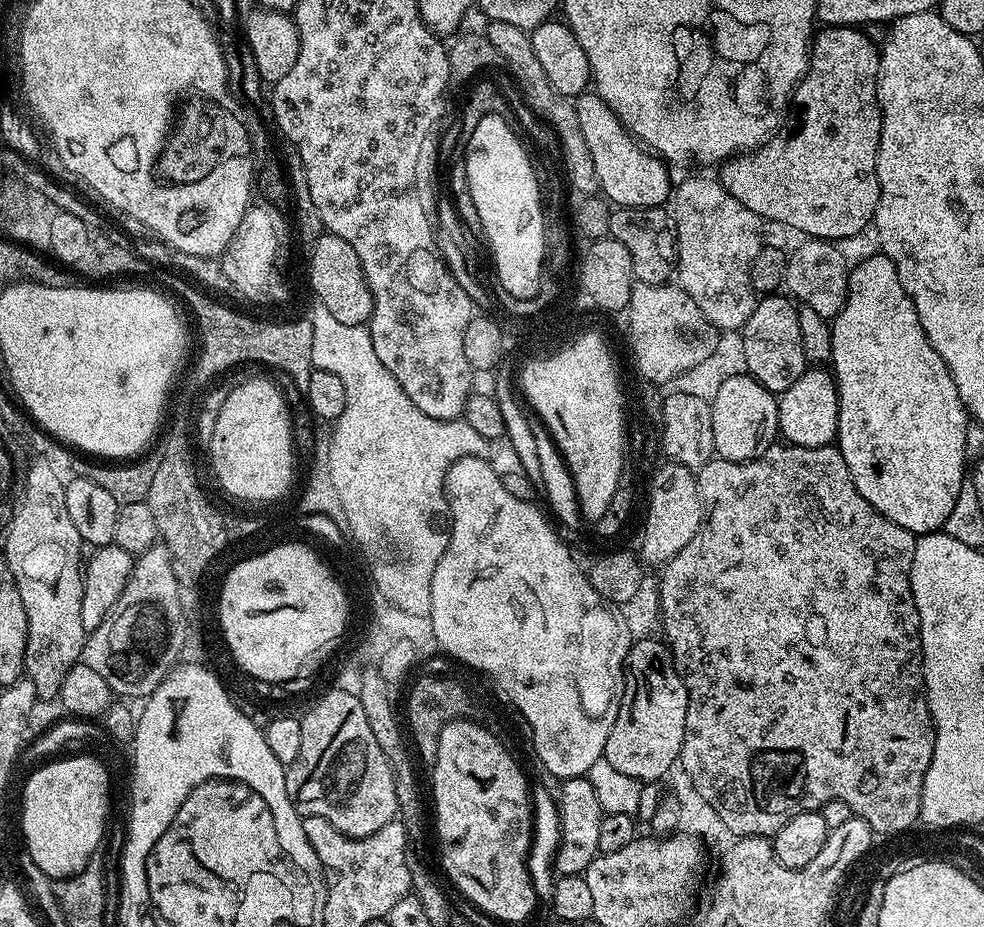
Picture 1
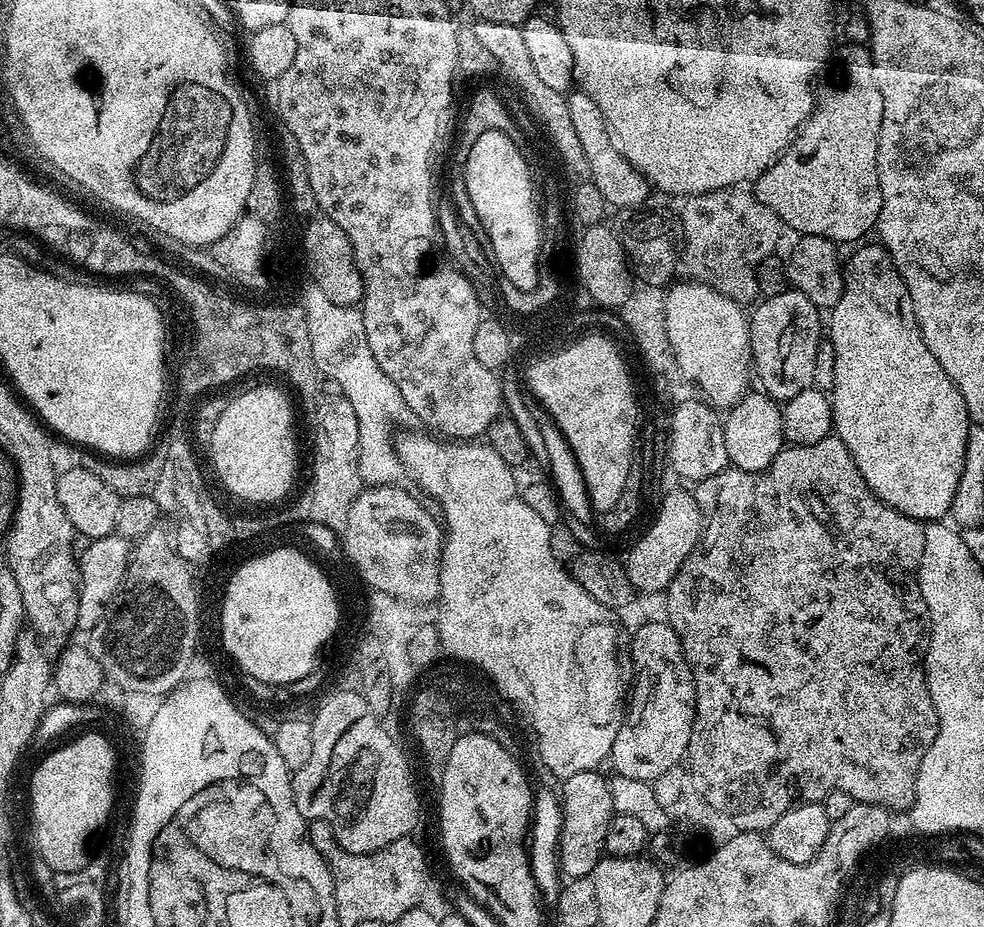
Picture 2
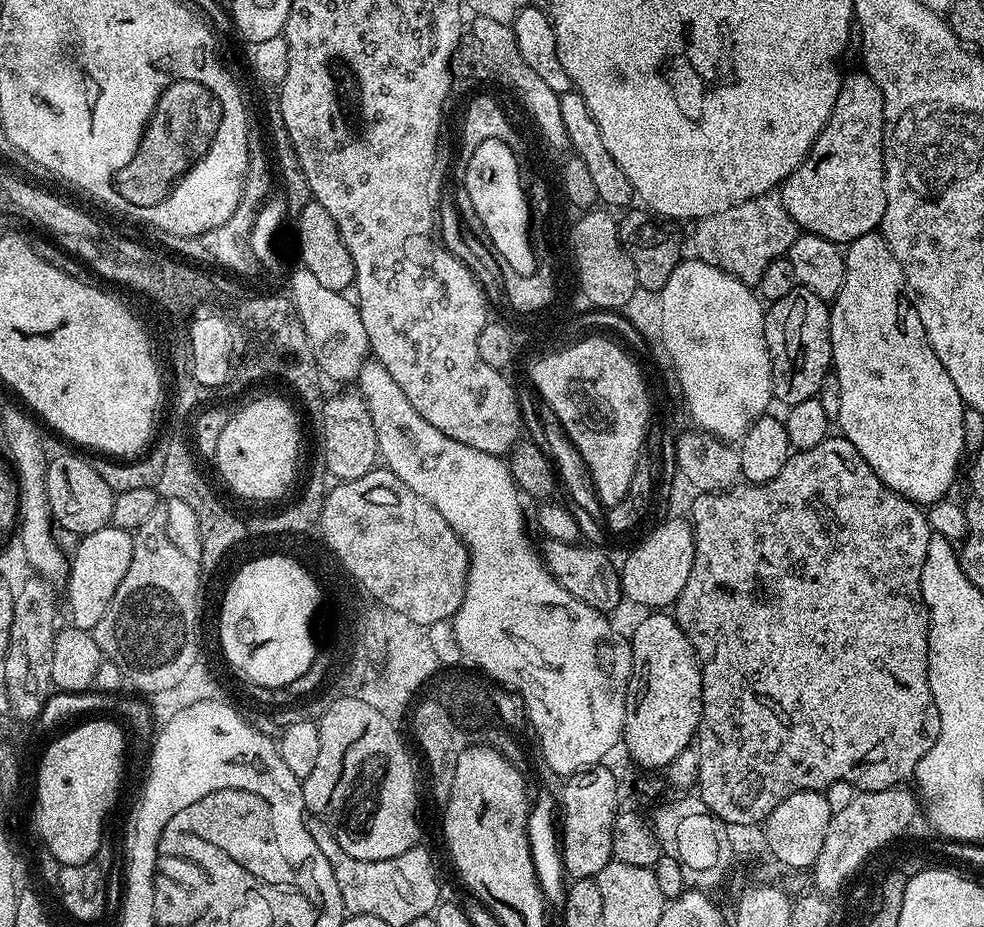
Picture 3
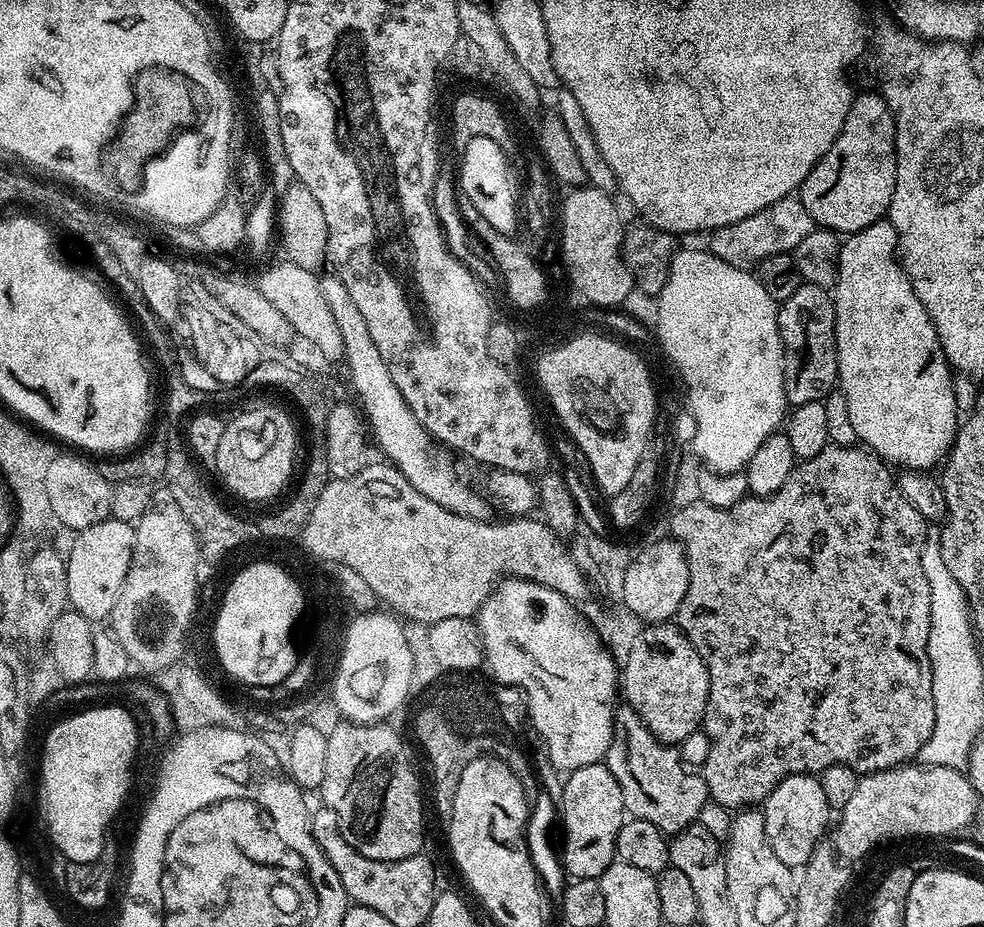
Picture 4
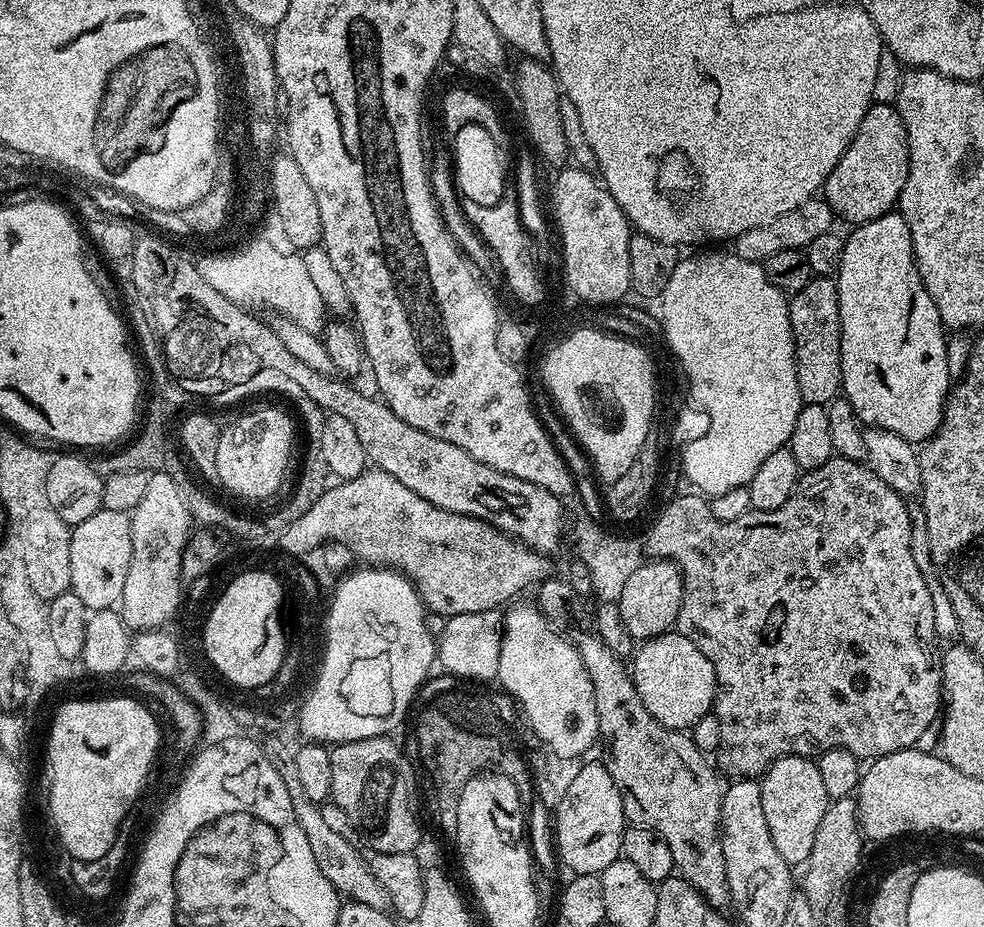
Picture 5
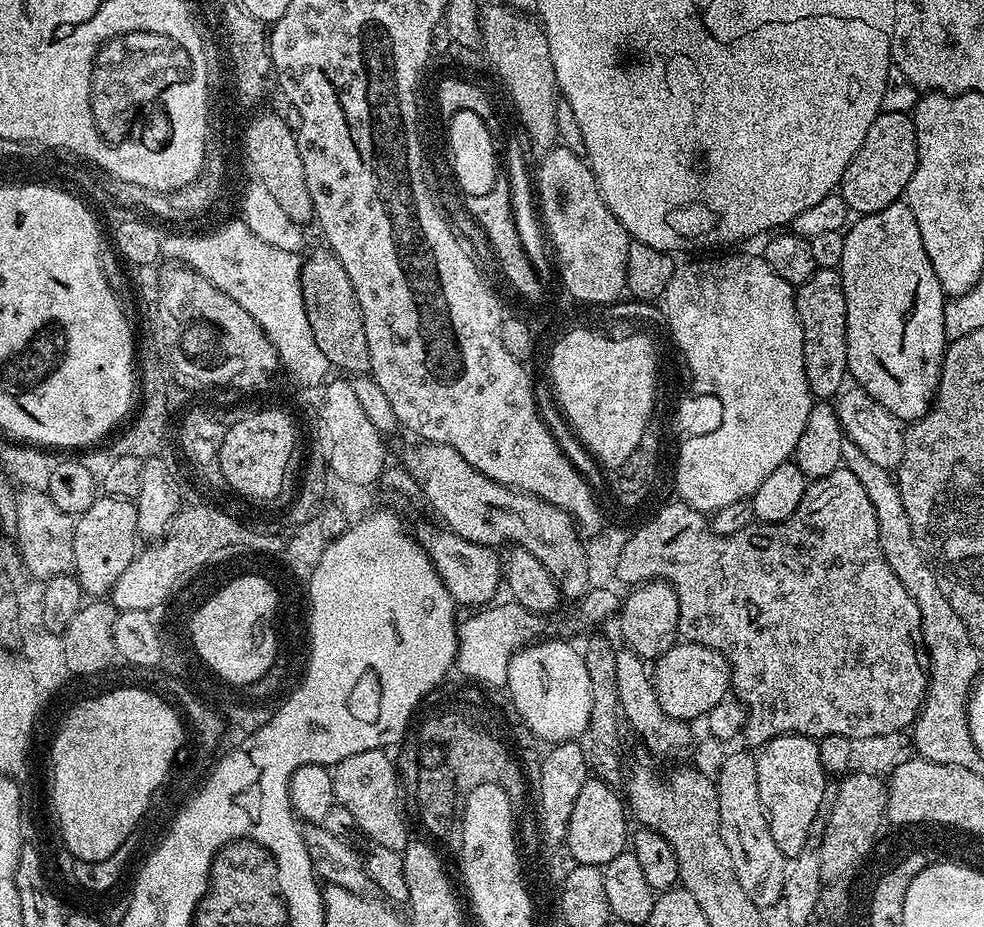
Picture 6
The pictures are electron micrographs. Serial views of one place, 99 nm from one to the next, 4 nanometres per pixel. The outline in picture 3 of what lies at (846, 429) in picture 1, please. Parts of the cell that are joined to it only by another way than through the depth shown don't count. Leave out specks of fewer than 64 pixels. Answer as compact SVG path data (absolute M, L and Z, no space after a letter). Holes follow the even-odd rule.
M879 231L862 234L862 238L853 240L851 244L847 245L843 255L845 277L842 279L842 286L838 290L836 298L831 301L828 313L830 342L832 343L832 368L838 378L838 386L842 389L842 406L838 410L838 418L835 421L840 427L838 428L839 435L846 437L854 446L854 450L858 450L858 454L862 454L862 458L866 458L866 462L872 467L874 474L878 474L878 478L882 478L882 482L886 486L890 486L890 490L902 494L907 500L913 500L915 504L931 506L945 499L951 493L948 491L951 490L952 483L956 480L956 471L960 468L960 455L965 455L966 452L964 446L964 410L966 407L964 399L960 397L958 390L954 390L954 382L950 382L950 374L946 374L946 366L942 366L942 362L938 362L938 354L934 354L934 350L926 338L926 330L918 318L915 306L912 305L909 293L906 291L902 266L898 266L898 258L894 258L890 246L884 241Z

